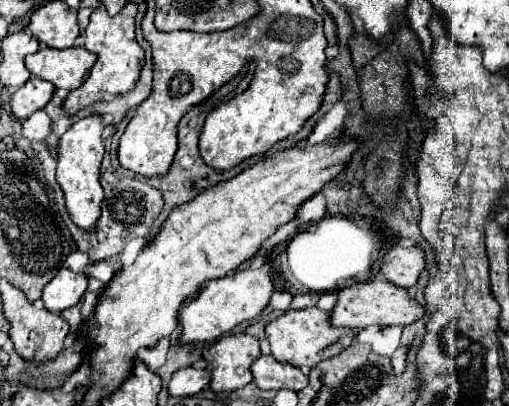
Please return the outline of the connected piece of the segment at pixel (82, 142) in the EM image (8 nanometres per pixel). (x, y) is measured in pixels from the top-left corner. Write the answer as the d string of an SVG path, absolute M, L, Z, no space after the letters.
M90 114L86 118L80 118L74 122L66 134L58 142L58 170L56 180L60 188L64 190L66 208L70 212L70 218L76 226L82 230L92 230L100 218L100 204L104 198L104 190L100 186L100 164L104 156L104 120L100 114Z

